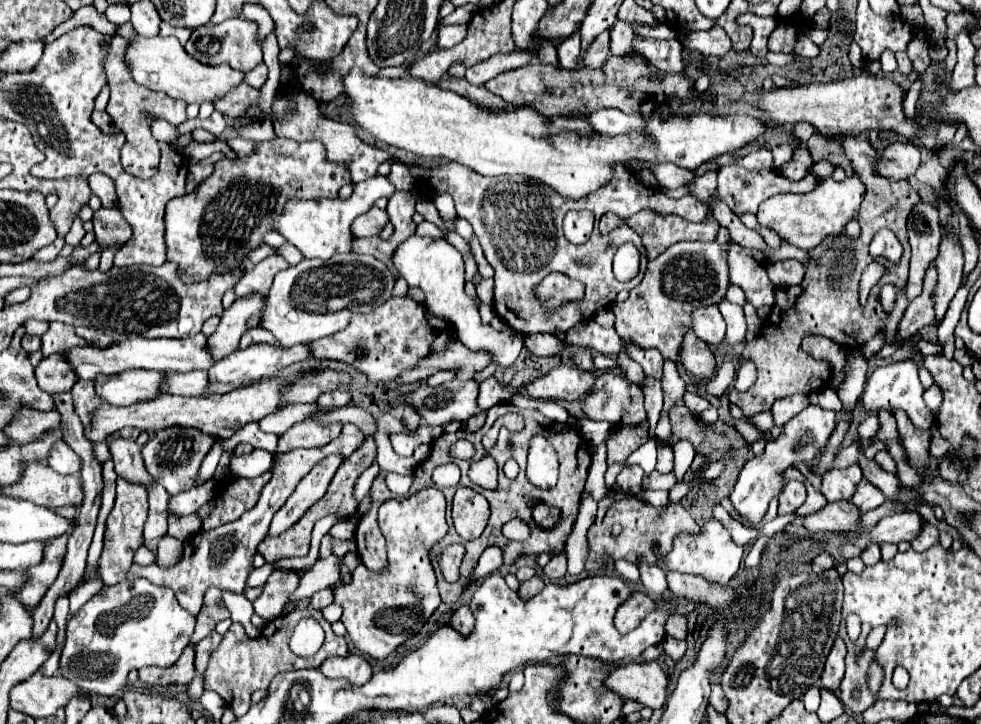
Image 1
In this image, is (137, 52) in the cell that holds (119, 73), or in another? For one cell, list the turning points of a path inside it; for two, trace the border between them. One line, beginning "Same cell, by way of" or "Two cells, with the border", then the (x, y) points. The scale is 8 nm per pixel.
Two cells, with the border (127, 38), (129, 47), (126, 51), (126, 61), (131, 69), (134, 81), (154, 91), (163, 91), (166, 95), (182, 100), (187, 104)

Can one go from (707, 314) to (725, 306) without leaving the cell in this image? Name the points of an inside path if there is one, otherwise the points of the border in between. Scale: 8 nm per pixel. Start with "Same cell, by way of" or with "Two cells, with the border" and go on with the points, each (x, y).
Two cells, with the border (719, 303), (720, 311), (722, 312), (722, 315), (724, 316), (724, 319), (727, 323), (727, 329), (723, 340), (726, 348)

